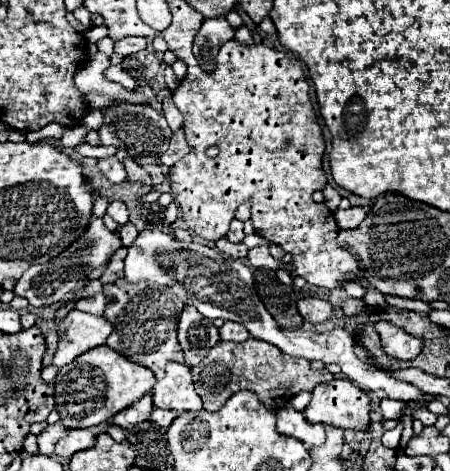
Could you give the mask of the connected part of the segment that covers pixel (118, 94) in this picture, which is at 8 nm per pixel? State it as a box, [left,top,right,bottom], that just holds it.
[75,52,147,108]

